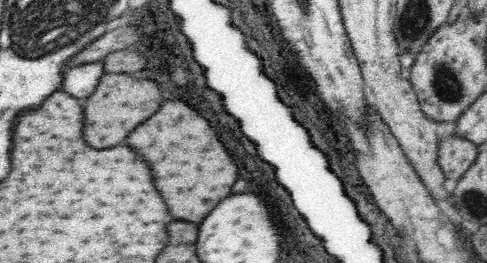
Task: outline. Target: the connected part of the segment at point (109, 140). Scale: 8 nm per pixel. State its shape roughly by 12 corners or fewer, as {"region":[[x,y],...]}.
{"region":[[109,73],[86,99],[84,137],[120,145],[162,105],[137,74]]}

